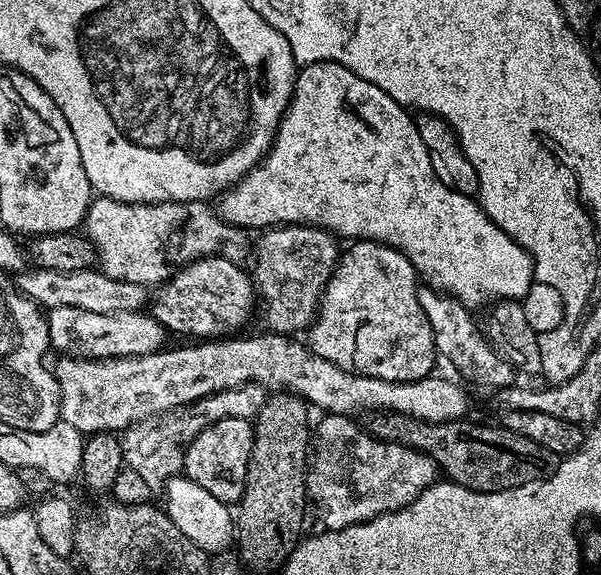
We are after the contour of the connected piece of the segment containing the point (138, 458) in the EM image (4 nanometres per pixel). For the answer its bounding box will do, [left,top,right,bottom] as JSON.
[121,383,266,488]

